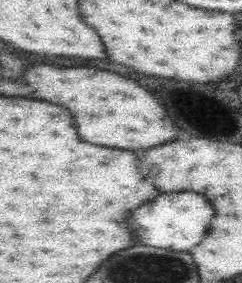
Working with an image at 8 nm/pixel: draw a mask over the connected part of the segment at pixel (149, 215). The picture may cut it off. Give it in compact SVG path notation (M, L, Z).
M178 192L178 194L160 194L158 198L144 202L136 210L132 210L132 214L126 218L126 224L130 226L138 244L168 248L174 252L186 252L206 236L206 226L210 226L212 216L214 210L204 196L192 192L182 194Z

